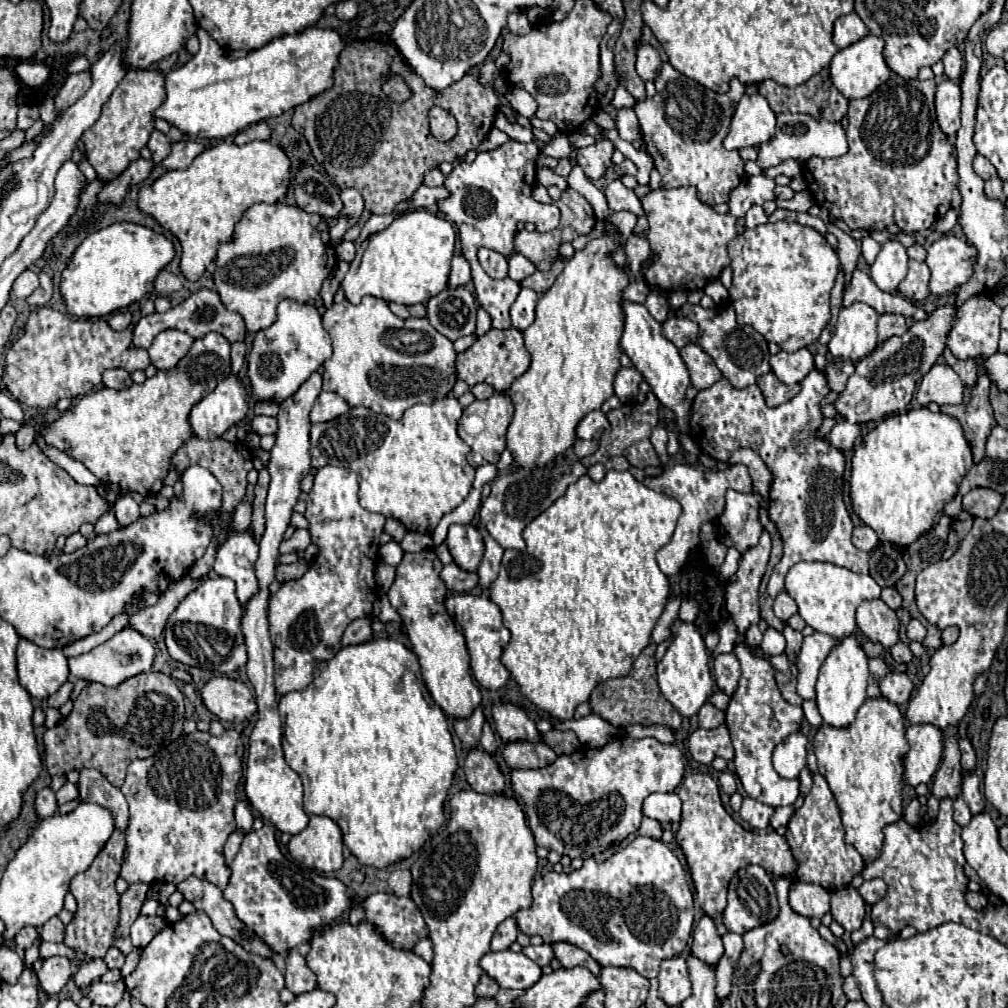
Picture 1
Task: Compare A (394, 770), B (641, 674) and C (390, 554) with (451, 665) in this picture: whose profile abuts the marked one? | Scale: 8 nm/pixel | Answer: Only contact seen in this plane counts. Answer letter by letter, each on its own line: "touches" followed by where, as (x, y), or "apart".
A: touches (426, 685)
B: apart
C: touches (400, 559)

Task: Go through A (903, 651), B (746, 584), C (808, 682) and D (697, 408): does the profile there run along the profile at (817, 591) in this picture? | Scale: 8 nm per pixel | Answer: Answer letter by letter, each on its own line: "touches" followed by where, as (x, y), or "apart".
A: apart
B: apart
C: touches (827, 634)
D: touches (821, 561)

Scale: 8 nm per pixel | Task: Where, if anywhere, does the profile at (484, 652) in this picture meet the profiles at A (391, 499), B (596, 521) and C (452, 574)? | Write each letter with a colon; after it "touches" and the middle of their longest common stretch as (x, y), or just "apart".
A: apart
B: touches (506, 628)
C: touches (461, 592)

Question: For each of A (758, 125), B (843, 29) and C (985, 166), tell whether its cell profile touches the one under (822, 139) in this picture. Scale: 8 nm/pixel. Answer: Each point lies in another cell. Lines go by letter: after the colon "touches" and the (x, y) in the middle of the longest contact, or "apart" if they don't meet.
A: touches (769, 138)
B: apart
C: apart

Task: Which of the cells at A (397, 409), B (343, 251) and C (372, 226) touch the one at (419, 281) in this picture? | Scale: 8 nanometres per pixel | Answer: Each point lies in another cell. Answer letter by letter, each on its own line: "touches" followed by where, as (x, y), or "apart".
A: touches (365, 296)
B: touches (354, 255)
C: touches (378, 231)

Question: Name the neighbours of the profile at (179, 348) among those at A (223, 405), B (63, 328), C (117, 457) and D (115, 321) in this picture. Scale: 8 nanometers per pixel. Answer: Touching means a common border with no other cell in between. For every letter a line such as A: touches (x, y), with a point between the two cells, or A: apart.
A: apart
B: touches (149, 356)
C: touches (180, 359)
D: apart

